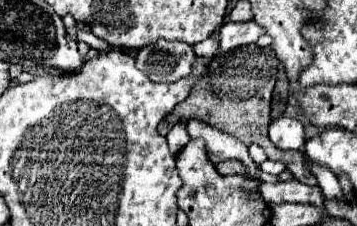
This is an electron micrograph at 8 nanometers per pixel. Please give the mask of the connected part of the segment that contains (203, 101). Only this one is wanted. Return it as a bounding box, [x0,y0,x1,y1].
[171,45,317,185]

